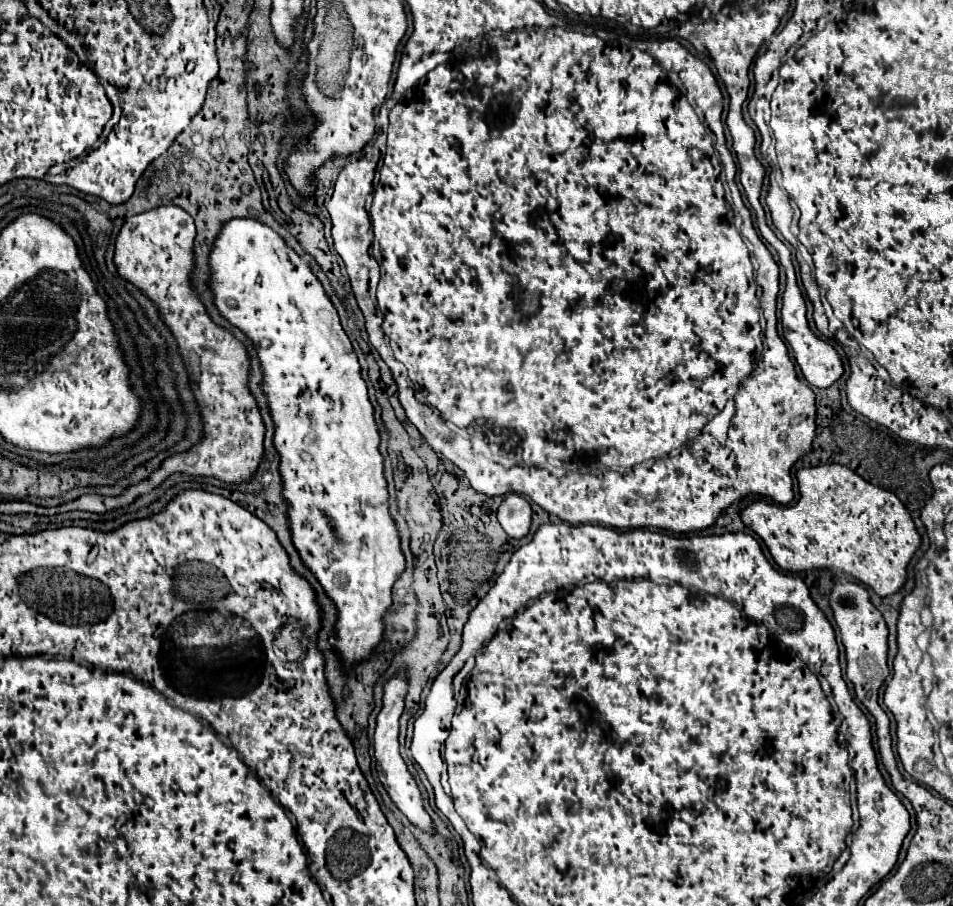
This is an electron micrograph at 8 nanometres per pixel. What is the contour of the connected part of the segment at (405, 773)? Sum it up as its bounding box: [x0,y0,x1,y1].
[374,671,434,833]

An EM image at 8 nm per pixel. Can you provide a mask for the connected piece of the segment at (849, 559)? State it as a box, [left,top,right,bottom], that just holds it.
[742,463,920,597]

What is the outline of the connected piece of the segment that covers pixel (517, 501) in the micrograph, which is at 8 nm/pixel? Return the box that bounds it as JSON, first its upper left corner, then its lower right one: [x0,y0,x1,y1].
[498,495,532,539]

